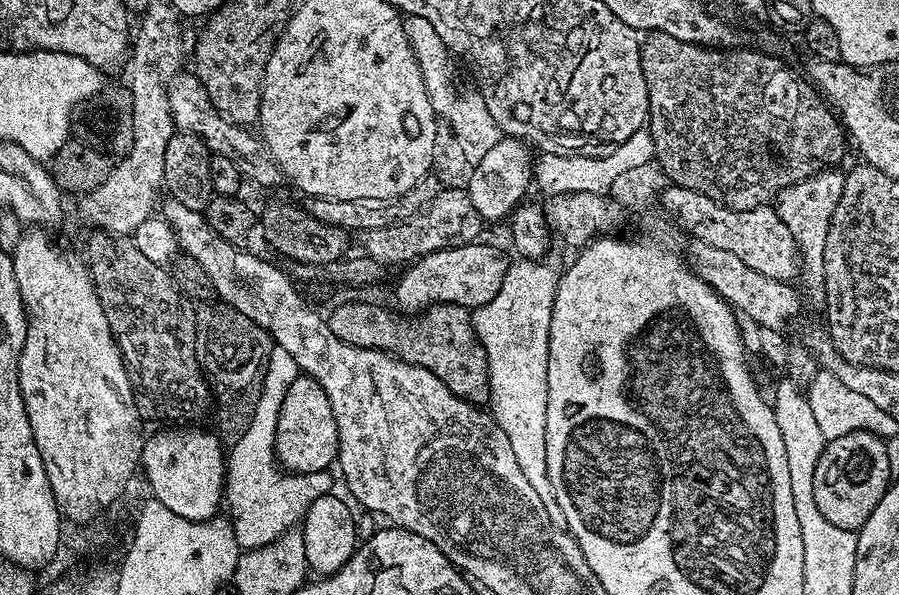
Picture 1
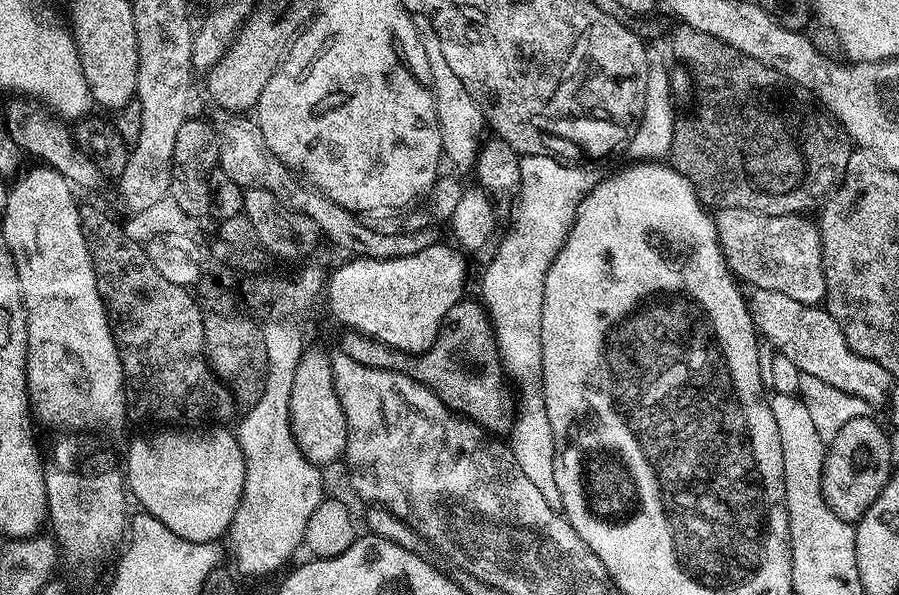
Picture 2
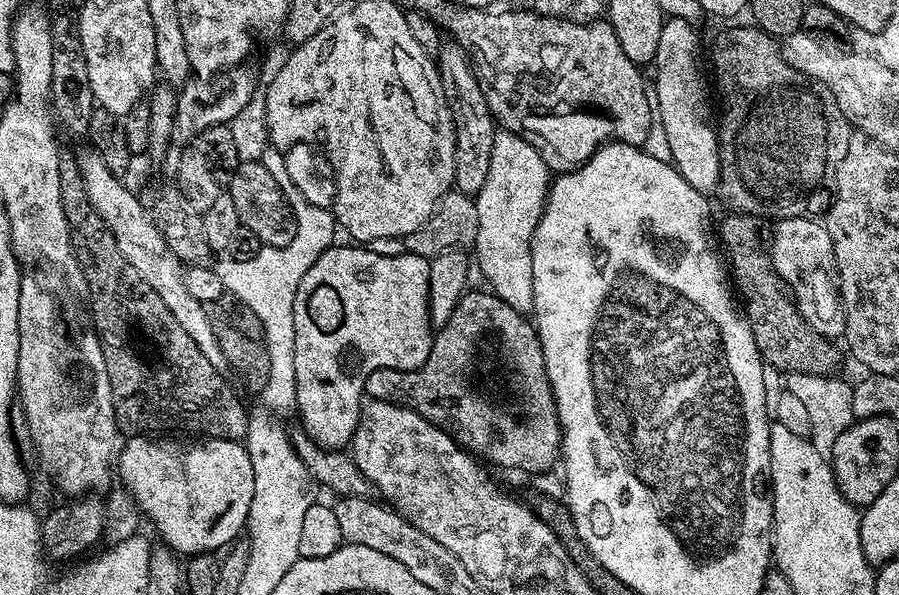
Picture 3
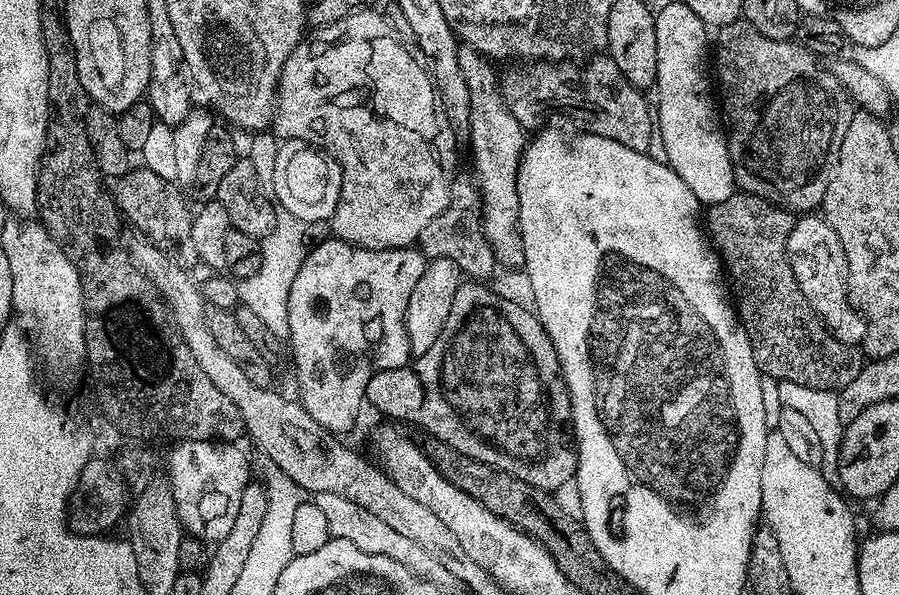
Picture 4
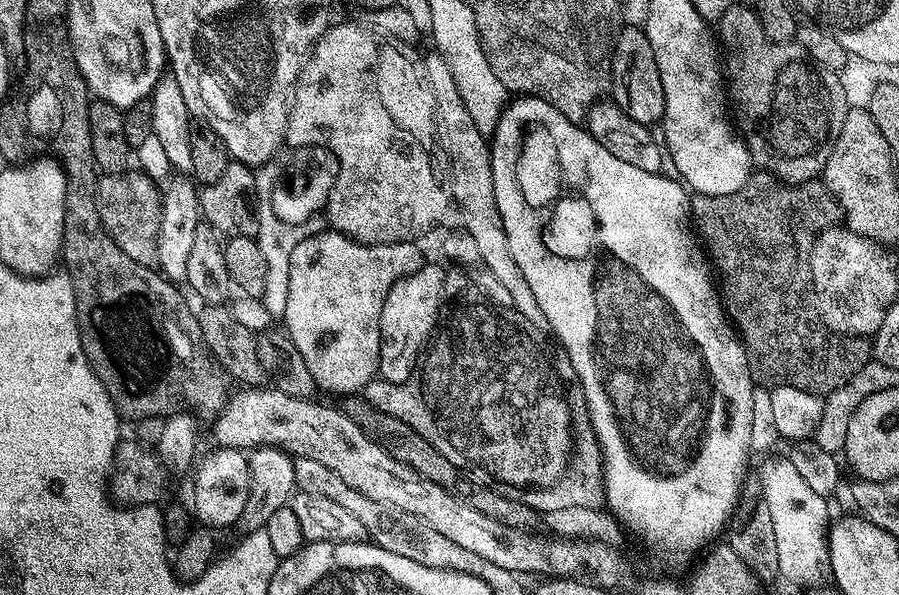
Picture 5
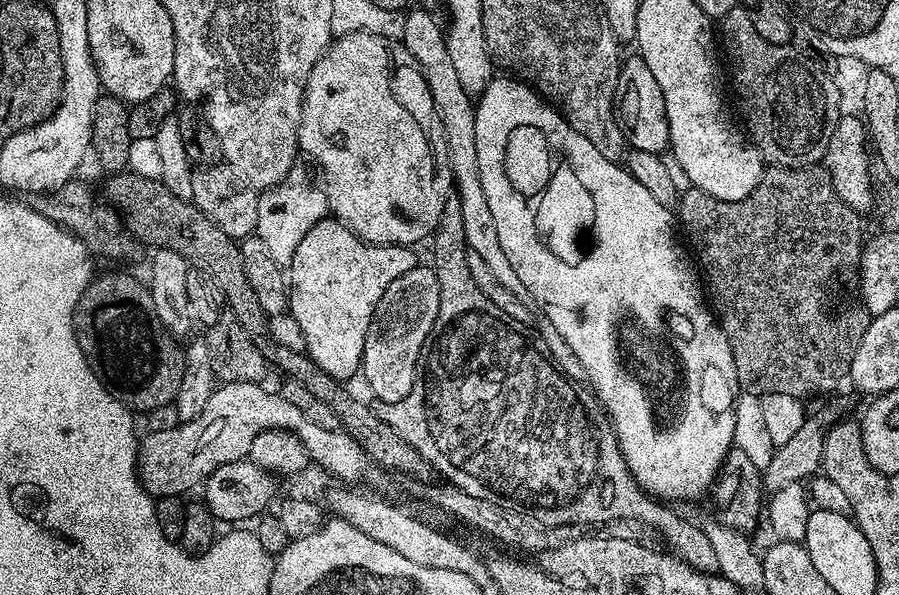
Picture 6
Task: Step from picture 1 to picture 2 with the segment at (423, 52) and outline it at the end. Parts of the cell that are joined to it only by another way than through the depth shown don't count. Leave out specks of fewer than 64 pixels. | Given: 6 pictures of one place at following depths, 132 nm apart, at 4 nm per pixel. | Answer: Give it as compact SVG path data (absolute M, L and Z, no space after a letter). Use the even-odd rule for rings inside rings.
M425 45L424 62L428 66L430 78L430 86L435 97L435 108L438 114L438 122L440 128L440 137L442 138L442 146L445 159L448 159L460 169L468 171L475 165L476 156L478 154L480 144L480 130L484 128L483 113L480 108L470 98L469 92L466 90L458 76L454 74L454 70L446 63L446 56L443 49L433 45Z

